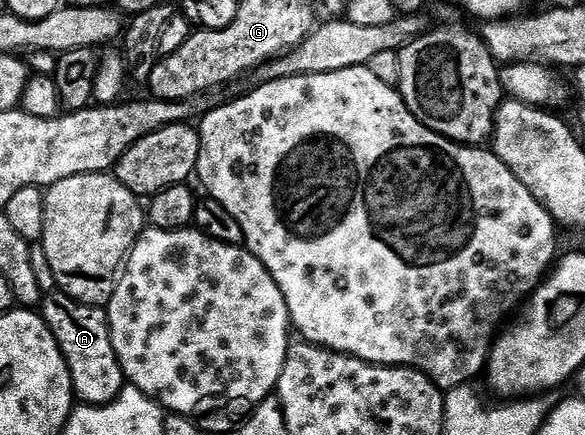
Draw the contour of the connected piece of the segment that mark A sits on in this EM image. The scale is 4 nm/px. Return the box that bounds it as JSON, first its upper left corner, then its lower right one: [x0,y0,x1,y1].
[42,291,126,405]

